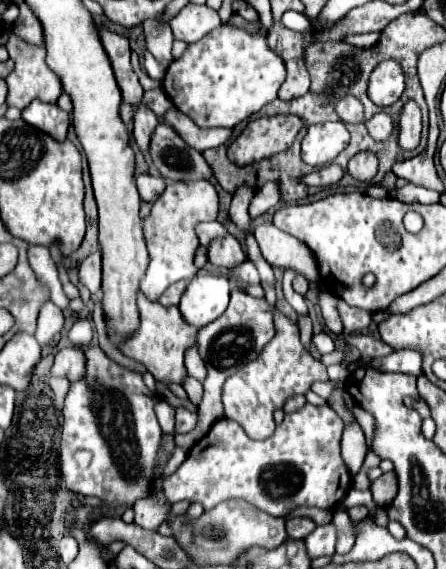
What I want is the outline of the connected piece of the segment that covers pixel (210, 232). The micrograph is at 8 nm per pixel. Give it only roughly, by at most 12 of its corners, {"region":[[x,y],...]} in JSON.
{"region":[[220,222],[196,226],[200,244],[208,248],[212,240],[228,236]]}

